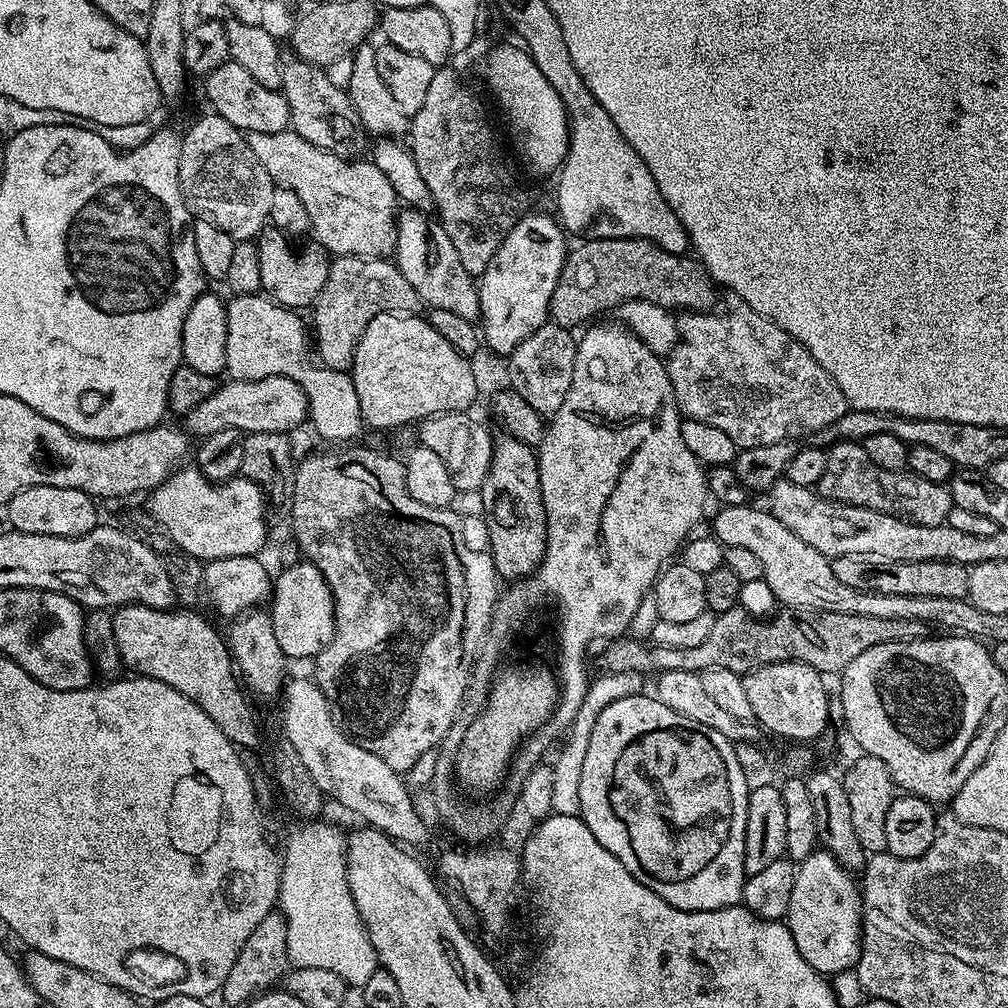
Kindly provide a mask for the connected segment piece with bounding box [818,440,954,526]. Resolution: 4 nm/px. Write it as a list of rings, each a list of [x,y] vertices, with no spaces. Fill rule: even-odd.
[[[841,440],[839,444],[831,445],[827,453],[826,472],[822,474],[818,485],[821,496],[878,510],[882,514],[897,516],[922,526],[945,523],[954,507],[952,496],[945,485],[926,482],[926,478],[918,478],[907,470],[895,472],[882,470],[882,466],[874,466],[874,462],[870,462],[870,454],[866,454],[863,443]]]

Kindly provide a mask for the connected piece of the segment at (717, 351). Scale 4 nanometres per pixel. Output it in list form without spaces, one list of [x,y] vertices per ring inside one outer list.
[[[736,302],[733,305],[729,312],[716,312],[717,310],[693,312],[685,315],[685,320],[682,320],[682,339],[666,357],[668,377],[674,386],[676,405],[679,406],[681,413],[689,420],[697,420],[698,422],[706,422],[710,426],[718,426],[718,430],[730,434],[730,438],[741,449],[750,446],[766,446],[783,440],[799,441],[800,436],[804,436],[804,438],[811,437],[813,432],[830,426],[830,422],[838,422],[838,418],[842,418],[850,410],[848,403],[842,394],[842,390],[838,390],[834,378],[830,378],[830,374],[826,374],[826,370],[822,370],[822,366],[818,366],[818,362],[814,362],[810,350],[806,350],[806,346],[802,346],[790,334],[786,334],[786,330],[782,330],[772,320],[767,320],[762,314],[758,314],[753,308],[748,307],[747,304]]]

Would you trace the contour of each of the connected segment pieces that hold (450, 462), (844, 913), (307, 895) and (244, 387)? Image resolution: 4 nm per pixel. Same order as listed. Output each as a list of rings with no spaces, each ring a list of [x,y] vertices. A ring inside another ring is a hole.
[[[471,411],[466,412],[443,412],[437,416],[428,416],[419,421],[420,428],[419,447],[426,450],[434,450],[446,470],[450,470],[450,478],[454,478],[454,486],[457,493],[479,493],[482,482],[490,470],[492,461],[493,433],[488,433],[488,428],[480,420],[472,417]]]
[[[817,850],[799,861],[794,878],[794,890],[790,893],[790,906],[786,923],[798,954],[822,974],[855,969],[860,960],[860,937],[862,935],[862,888],[849,869],[843,868],[829,852]]]
[[[322,821],[303,823],[306,825],[292,831],[284,842],[286,850],[282,852],[278,911],[286,918],[288,963],[292,968],[319,966],[322,970],[334,970],[348,986],[360,990],[378,966],[376,951],[358,914],[358,906],[354,906],[354,898],[350,894],[345,833],[342,834],[334,825]]]
[[[275,376],[274,378],[258,378],[257,380],[233,380],[229,379],[228,384],[221,383],[210,394],[210,398],[205,398],[203,402],[198,402],[189,412],[183,413],[182,423],[183,431],[187,432],[189,437],[203,438],[210,434],[216,434],[218,430],[233,428],[242,434],[250,432],[282,432],[291,433],[291,428],[296,428],[300,423],[308,420],[308,399],[303,390],[290,378]]]

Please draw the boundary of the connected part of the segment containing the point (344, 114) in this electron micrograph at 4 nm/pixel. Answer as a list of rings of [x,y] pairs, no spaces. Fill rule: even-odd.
[[[295,54],[283,57],[280,73],[282,82],[279,91],[283,92],[290,106],[291,131],[322,150],[345,158],[355,157],[362,129],[347,91],[334,86],[334,82],[330,82],[327,71],[321,65],[311,64],[309,60],[302,60]]]

